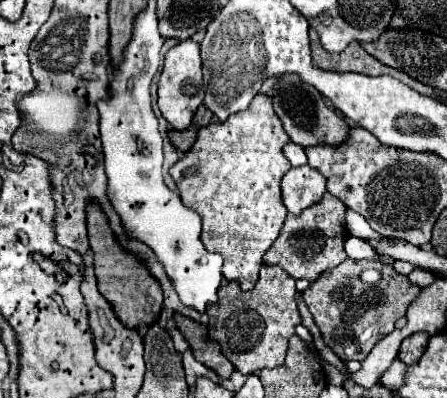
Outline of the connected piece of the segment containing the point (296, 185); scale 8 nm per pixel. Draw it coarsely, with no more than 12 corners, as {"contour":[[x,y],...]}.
{"contour":[[310,166],[290,168],[282,180],[284,206],[300,214],[326,192]]}

